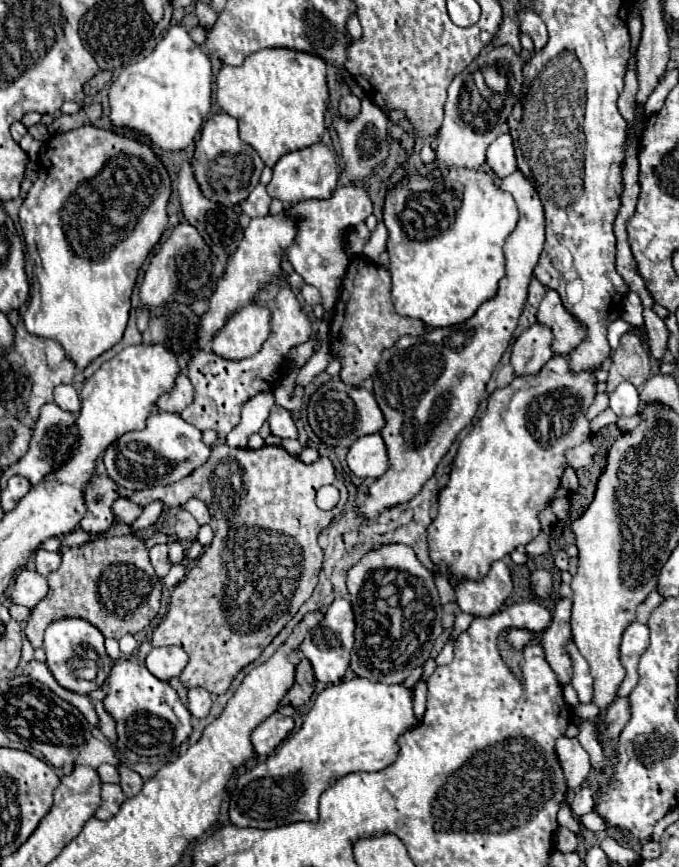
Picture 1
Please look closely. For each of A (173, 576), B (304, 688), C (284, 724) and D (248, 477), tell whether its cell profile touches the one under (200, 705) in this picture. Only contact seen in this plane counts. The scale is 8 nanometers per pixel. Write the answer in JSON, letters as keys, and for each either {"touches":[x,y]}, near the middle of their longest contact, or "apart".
{"A":"apart","B":"apart","C":"apart","D":{"touches":[202,688]}}

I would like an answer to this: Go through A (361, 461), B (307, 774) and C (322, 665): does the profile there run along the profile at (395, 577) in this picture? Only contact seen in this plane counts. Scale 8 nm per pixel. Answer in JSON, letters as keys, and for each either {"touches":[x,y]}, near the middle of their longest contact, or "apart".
{"A":"apart","B":{"touches":[376,680]},"C":{"touches":[354,633]}}

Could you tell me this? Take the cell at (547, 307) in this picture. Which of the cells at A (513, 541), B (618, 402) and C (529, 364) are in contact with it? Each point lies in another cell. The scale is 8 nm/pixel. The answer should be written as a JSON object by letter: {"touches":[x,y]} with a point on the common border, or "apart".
{"A":{"touches":[560,354]},"B":"apart","C":{"touches":[551,332]}}

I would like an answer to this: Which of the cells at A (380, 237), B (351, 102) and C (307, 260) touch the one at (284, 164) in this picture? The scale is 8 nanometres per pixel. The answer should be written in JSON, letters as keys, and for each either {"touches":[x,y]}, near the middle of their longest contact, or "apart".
{"A":"apart","B":"apart","C":{"touches":[315,199]}}

